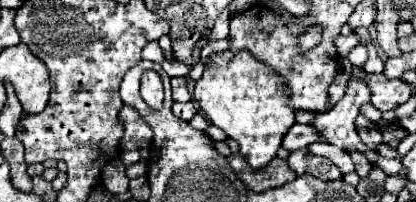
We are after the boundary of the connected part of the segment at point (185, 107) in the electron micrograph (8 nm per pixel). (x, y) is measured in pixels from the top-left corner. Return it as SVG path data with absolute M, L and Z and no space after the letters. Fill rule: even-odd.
M174 102L172 112L174 112L176 116L180 116L182 120L190 120L190 118L196 114L196 110L194 110L194 104L192 104L192 102L186 102L186 104L178 104L178 102Z

